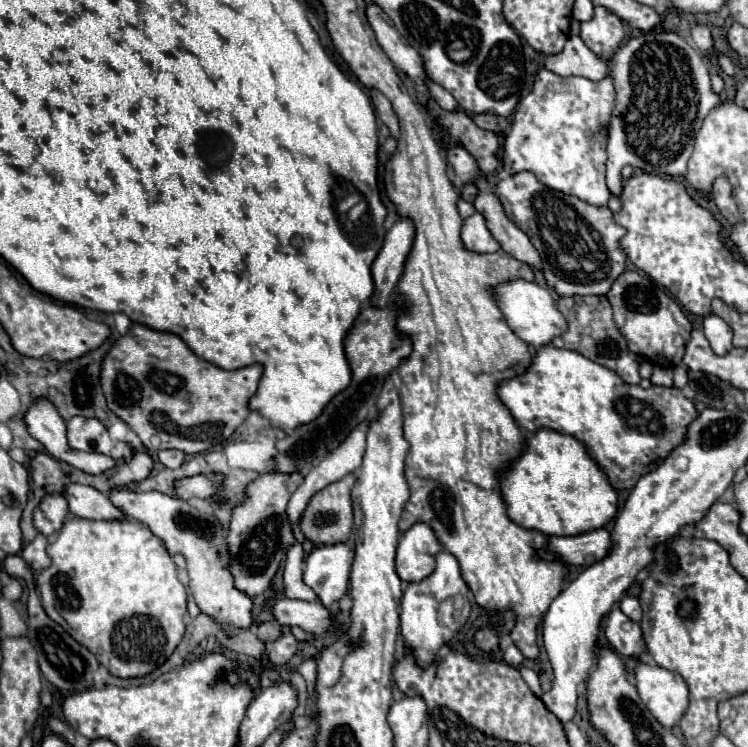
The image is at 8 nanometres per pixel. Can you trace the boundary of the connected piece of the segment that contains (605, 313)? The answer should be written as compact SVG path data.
M604 295L560 297L558 311L566 317L568 329L566 329L566 333L562 333L562 335L552 339L554 347L578 351L580 355L588 357L590 361L594 361L594 363L598 363L598 365L602 365L606 369L612 369L616 375L620 375L622 381L626 381L630 385L638 385L640 383L636 355L628 349L626 339L616 329L614 319L612 319L612 307L610 307L610 303L608 303L608 299Z

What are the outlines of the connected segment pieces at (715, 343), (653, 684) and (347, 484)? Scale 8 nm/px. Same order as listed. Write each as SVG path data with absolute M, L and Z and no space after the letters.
M718 315L704 317L704 335L716 355L724 355L732 349L732 329Z
M638 663L634 667L636 689L648 711L670 729L680 721L688 707L688 687L684 679L658 665Z
M348 473L344 479L330 483L322 491L318 491L310 503L306 505L302 517L300 517L300 531L308 541L314 545L336 545L336 543L346 543L350 533L352 533L352 501L350 501L350 491L354 485L356 477Z

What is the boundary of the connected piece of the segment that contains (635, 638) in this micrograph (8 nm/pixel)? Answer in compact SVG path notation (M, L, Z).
M608 617L604 635L610 647L624 657L640 657L646 651L640 625L628 617Z

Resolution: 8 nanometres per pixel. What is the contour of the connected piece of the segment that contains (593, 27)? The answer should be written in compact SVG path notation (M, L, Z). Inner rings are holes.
M594 9L594 17L582 23L580 29L582 41L600 57L612 57L612 53L616 53L620 47L624 35L624 23L618 17L604 13L604 9Z

